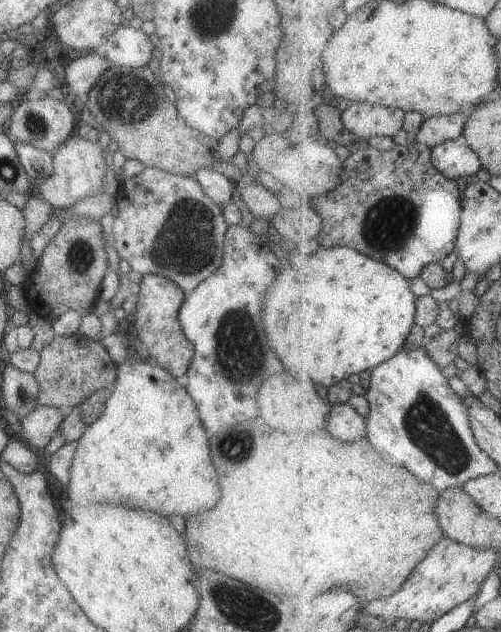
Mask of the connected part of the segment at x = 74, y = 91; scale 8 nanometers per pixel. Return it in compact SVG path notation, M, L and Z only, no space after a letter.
M94 51L70 61L64 67L64 82L70 94L76 97L89 91L109 65L103 55Z

